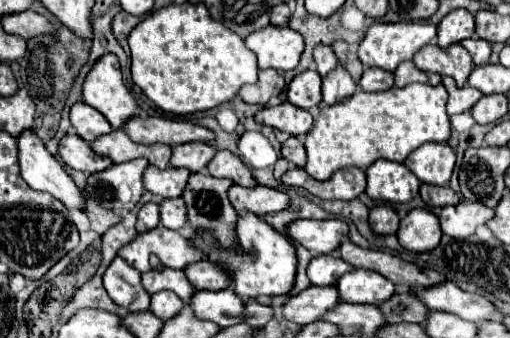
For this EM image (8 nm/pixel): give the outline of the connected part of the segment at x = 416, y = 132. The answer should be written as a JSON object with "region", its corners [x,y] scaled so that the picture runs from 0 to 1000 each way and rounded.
{"region":[[[808,246],[800,257],[769,257],[749,275],[714,275],[702,269],[690,287],[682,287],[671,305],[659,311],[627,311],[627,340],[616,358],[616,376],[600,399],[600,453],[604,453],[604,482],[600,506],[608,524],[635,536],[647,530],[655,506],[671,494],[702,494],[702,500],[722,500],[733,476],[741,470],[761,470],[761,476],[780,476],[788,482],[816,435],[839,423],[839,417],[859,417],[871,423],[882,405],[882,358],[875,340],[875,299],[878,275],[871,251],[831,251],[831,246]]]}

